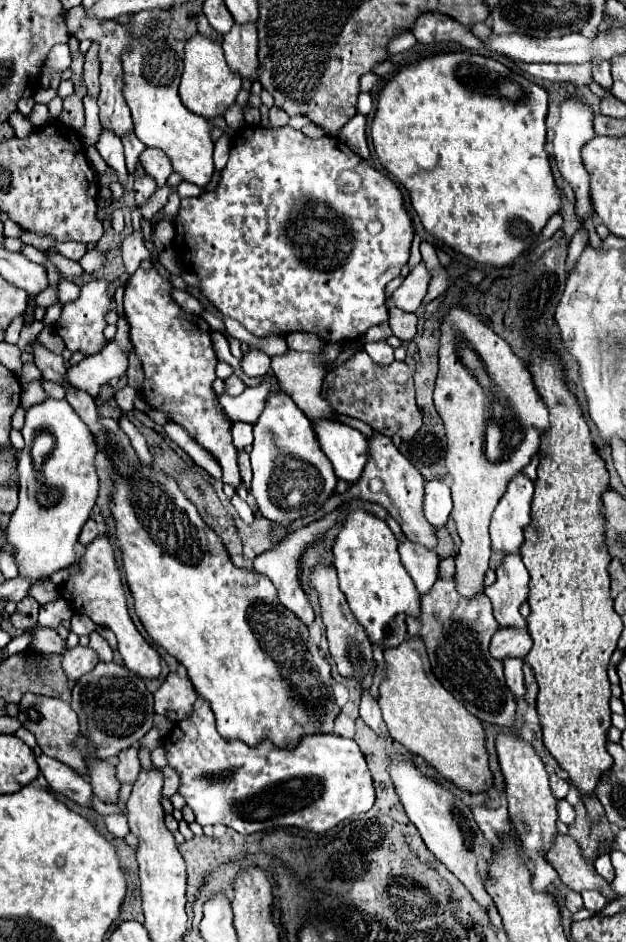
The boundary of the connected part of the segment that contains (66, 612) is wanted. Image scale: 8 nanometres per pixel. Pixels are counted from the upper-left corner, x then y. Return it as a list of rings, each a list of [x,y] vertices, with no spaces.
[[[58,599],[54,603],[48,603],[48,605],[40,607],[38,625],[42,625],[42,627],[58,627],[62,621],[72,619],[72,615],[74,615],[74,609],[70,607],[70,603],[66,599]]]

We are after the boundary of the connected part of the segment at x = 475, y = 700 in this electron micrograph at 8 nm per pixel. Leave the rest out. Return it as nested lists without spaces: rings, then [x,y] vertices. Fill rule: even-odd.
[[[438,577],[430,593],[422,595],[420,599],[420,615],[406,619],[406,625],[408,635],[422,637],[434,675],[474,717],[484,723],[502,727],[514,725],[514,695],[504,683],[502,661],[494,659],[488,651],[498,623],[492,615],[490,599],[486,599],[484,593],[474,595],[474,599],[462,599],[462,595],[458,595],[458,589],[454,587],[454,577],[450,581]]]

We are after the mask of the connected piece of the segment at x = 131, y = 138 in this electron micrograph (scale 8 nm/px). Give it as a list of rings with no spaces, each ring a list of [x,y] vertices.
[[[122,135],[122,143],[124,143],[124,153],[126,153],[126,167],[128,167],[128,173],[134,173],[136,169],[136,163],[138,163],[138,155],[146,149],[146,145],[134,135]]]

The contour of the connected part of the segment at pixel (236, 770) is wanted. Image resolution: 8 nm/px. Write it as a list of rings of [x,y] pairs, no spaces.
[[[202,697],[196,699],[194,711],[186,719],[174,723],[164,749],[168,765],[176,769],[180,777],[178,793],[184,797],[186,805],[192,807],[200,825],[222,823],[242,835],[272,831],[276,827],[300,827],[314,833],[324,833],[352,815],[366,813],[374,803],[372,777],[354,739],[334,733],[314,733],[304,735],[294,749],[276,747],[268,739],[262,739],[256,747],[250,747],[244,741],[226,741],[216,731],[210,703],[206,703]]]

